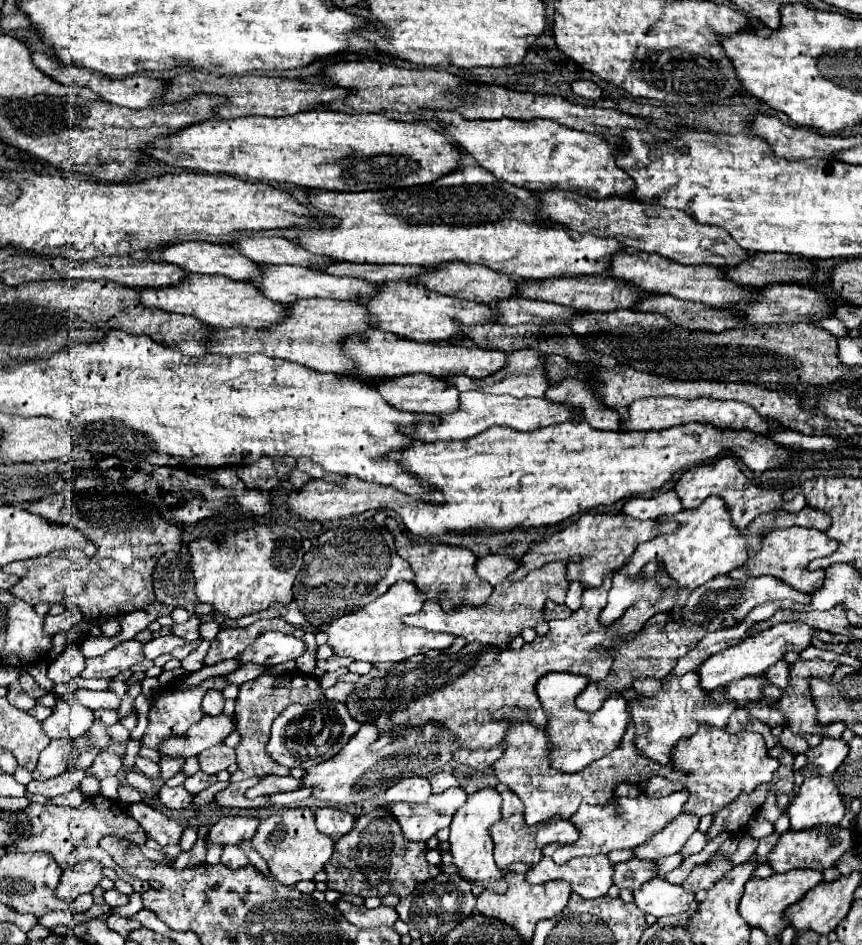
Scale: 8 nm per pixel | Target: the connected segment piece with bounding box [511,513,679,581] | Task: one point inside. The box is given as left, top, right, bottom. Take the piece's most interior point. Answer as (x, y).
(612, 539)

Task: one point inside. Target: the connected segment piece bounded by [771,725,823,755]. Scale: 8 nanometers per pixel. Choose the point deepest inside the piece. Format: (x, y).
(795, 744)

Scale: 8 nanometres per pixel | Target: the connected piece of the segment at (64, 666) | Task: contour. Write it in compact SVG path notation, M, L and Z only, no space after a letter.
M73 641L67 649L49 665L47 677L53 683L69 683L85 669L85 657L81 653L81 643Z

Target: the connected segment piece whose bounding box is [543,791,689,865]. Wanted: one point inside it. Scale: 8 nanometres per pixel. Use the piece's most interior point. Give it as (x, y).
(626, 822)

